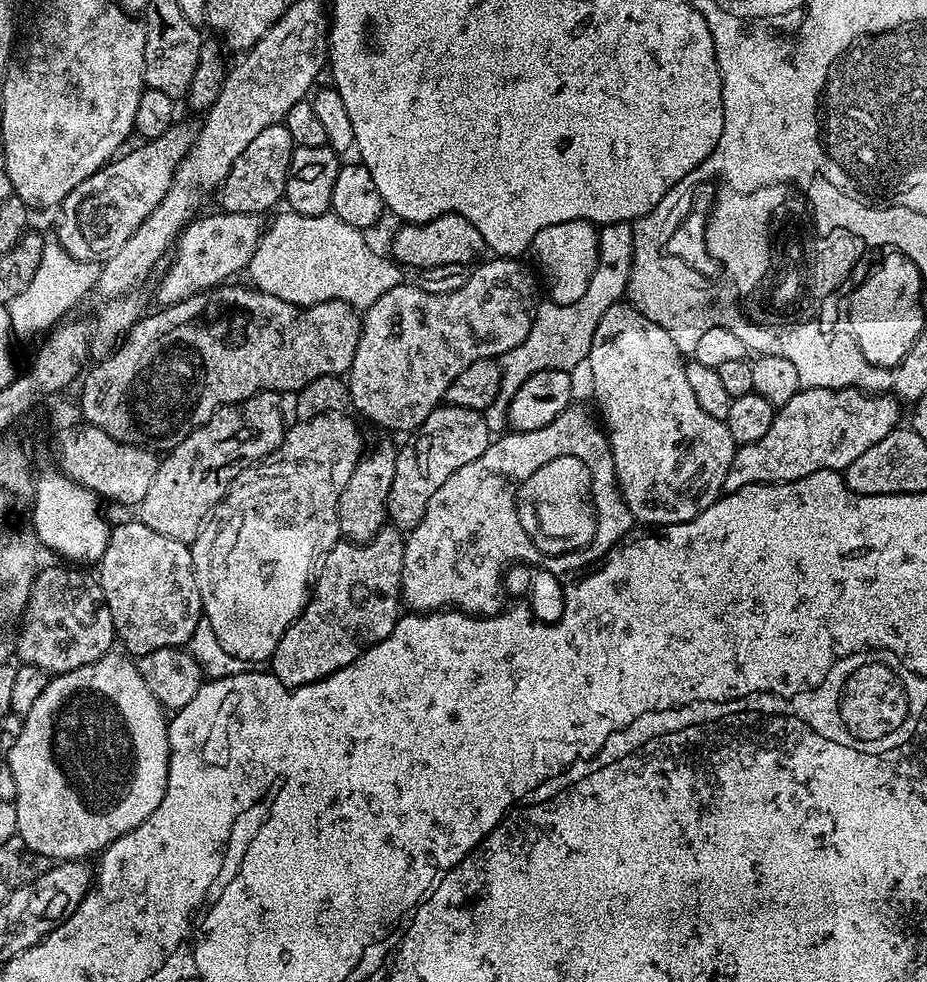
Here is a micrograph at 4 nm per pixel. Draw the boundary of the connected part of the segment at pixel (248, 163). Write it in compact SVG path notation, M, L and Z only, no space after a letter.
M283 122L266 126L246 145L246 150L234 158L230 174L226 174L223 184L218 189L219 207L225 212L238 214L265 214L276 203L284 200L284 187L290 170L290 158L294 145L290 130Z

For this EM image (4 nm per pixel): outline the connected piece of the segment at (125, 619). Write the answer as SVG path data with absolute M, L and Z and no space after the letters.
M132 518L125 524L111 529L109 545L98 563L98 579L106 606L110 606L110 618L114 622L116 640L124 643L123 651L129 657L139 658L154 650L178 648L187 645L202 618L200 591L196 585L196 571L192 565L191 547L174 538L165 538L150 530L139 518Z

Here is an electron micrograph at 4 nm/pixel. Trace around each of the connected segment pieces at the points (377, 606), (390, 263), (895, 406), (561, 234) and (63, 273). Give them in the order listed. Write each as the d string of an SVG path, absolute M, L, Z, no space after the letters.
M385 526L374 539L364 544L337 542L329 552L324 553L314 583L310 588L307 604L300 617L284 631L270 661L270 671L287 688L300 688L324 680L330 674L350 666L367 648L373 648L382 638L394 630L402 615L400 587L402 586L402 558L404 557L405 533L399 528Z
M291 210L283 211L272 222L270 220L267 223L263 235L260 236L258 250L254 252L248 267L251 283L260 291L303 308L338 300L357 310L367 310L387 291L403 283L403 269L394 260L387 257L384 259L376 254L361 229L350 226L331 212L308 216Z
M801 388L798 394L794 394L794 398L790 398L790 402L777 407L774 422L770 422L770 430L766 430L764 437L758 438L758 442L750 442L749 444L742 444L737 447L734 454L734 462L726 474L724 492L730 493L742 486L750 486L751 484L785 484L791 480L801 480L818 470L826 470L827 468L833 470L848 468L850 462L854 462L854 458L859 458L861 454L866 454L866 450L870 450L870 446L875 446L878 442L882 442L882 438L886 438L886 434L890 434L898 427L901 423L900 404L901 401L891 394L869 394L861 392L858 388Z
M575 220L546 226L546 230L538 230L538 234L534 234L530 252L536 255L535 267L543 287L544 284L548 287L547 299L551 303L573 304L586 294L586 286L590 286L590 278L602 260L602 240L596 237L596 232L597 225L587 220Z
M45 239L42 266L38 266L34 279L30 281L30 286L26 286L26 290L22 290L22 294L18 294L18 298L14 298L7 304L13 333L17 337L36 335L39 337L42 333L54 328L69 315L67 312L87 292L91 293L95 289L100 269L99 263L74 258L61 246L59 240Z

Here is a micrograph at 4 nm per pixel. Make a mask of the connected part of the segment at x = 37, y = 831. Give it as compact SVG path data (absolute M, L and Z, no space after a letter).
M109 654L98 658L93 664L82 666L78 670L61 672L49 679L46 690L42 690L38 702L30 706L27 716L23 717L21 730L12 740L12 749L6 752L6 759L13 771L14 781L17 783L17 796L14 801L16 813L18 814L18 826L16 827L18 838L30 846L39 856L48 857L52 862L63 862L65 860L84 860L88 856L95 857L104 851L109 844L113 844L122 834L134 830L154 810L158 810L158 802L162 802L162 794L166 792L168 781L168 722L169 717L166 710L150 694L150 686L142 678L139 667L127 655Z

